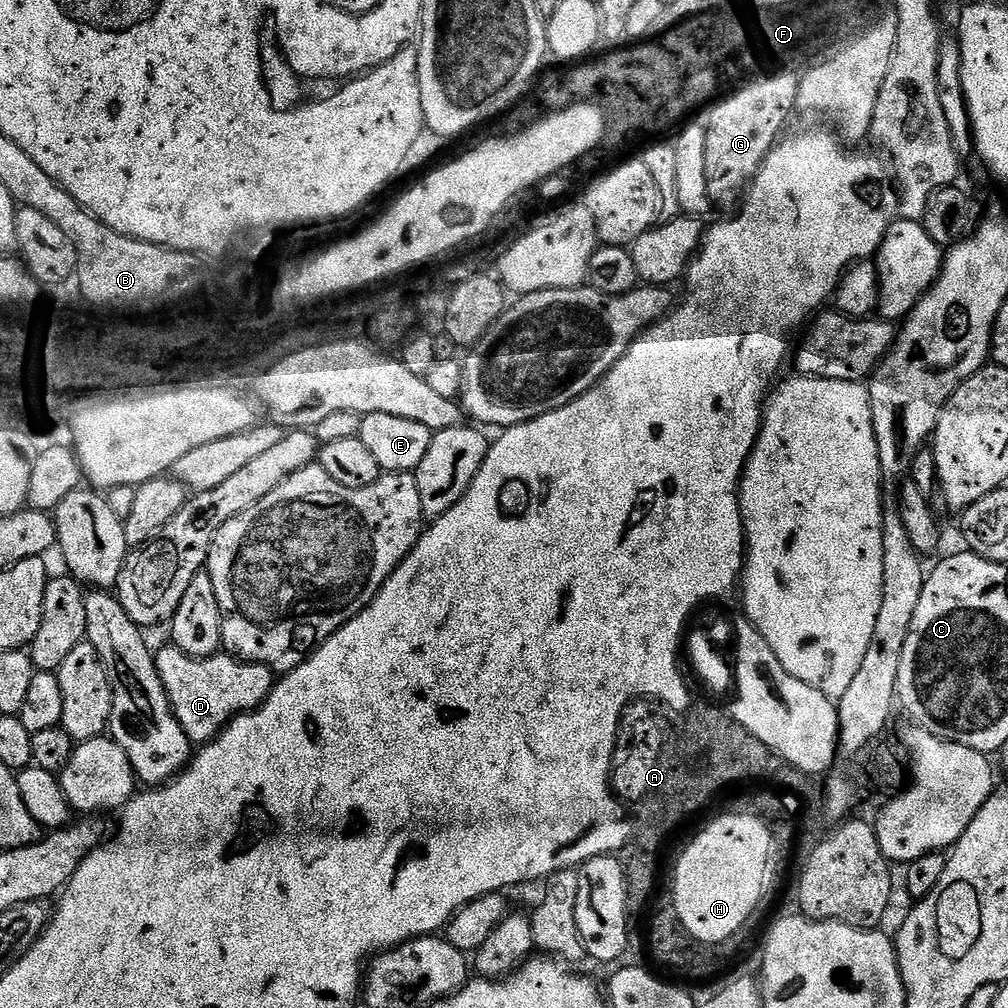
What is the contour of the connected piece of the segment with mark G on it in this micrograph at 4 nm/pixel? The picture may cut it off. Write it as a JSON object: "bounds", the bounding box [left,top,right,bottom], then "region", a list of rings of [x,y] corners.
{"bounds":[706,70,799,209],"region":[[[784,70],[779,74],[765,74],[759,78],[749,79],[743,86],[737,87],[731,94],[725,95],[707,109],[709,112],[708,120],[706,119],[706,182],[710,198],[717,209],[735,209],[741,203],[742,197],[764,164],[764,159],[777,147],[782,136],[780,131],[783,130],[784,123],[791,118],[792,111],[797,111],[799,99],[799,79],[791,71]]]}

